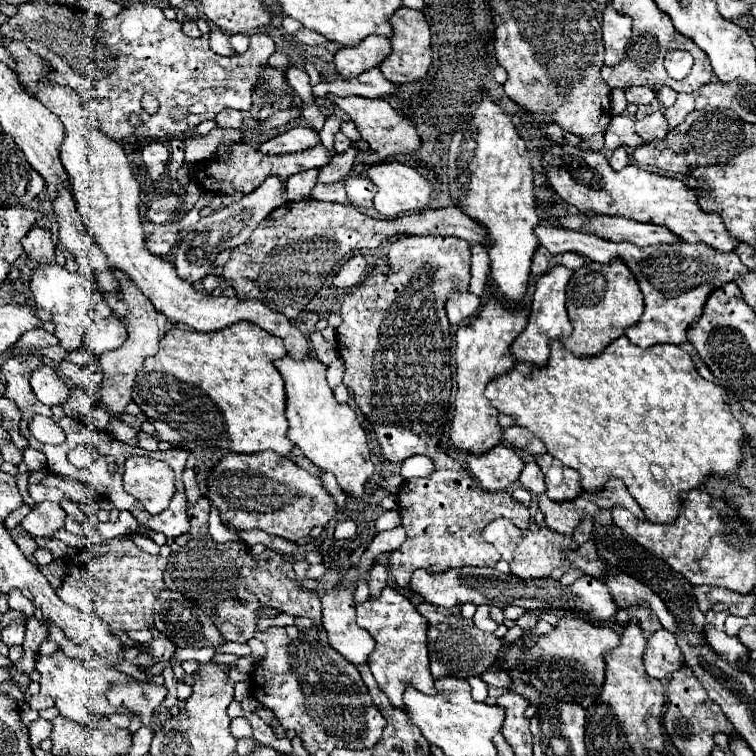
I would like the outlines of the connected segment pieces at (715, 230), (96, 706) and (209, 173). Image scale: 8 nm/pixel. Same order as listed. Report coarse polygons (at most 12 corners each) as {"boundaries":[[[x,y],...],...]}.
{"boundaries":[[[563,133],[541,163],[581,213],[663,225],[733,251],[715,213],[683,181],[637,165],[613,171]],[[63,651],[41,657],[41,693],[63,717],[99,725],[115,713],[109,683]],[[235,143],[229,159],[205,159],[193,177],[205,191],[251,193],[271,173],[287,179],[327,165],[309,151],[263,155]]]}

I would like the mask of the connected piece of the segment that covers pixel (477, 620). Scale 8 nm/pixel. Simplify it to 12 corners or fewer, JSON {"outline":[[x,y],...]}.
{"outline":[[479,605],[473,623],[495,631],[499,625],[489,617],[489,605]]}

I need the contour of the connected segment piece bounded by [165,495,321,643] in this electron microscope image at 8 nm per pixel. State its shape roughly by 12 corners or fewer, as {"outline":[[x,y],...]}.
{"outline":[[187,501],[189,543],[165,585],[227,641],[253,637],[259,603],[321,625],[321,599],[265,549],[215,543],[211,503]]}

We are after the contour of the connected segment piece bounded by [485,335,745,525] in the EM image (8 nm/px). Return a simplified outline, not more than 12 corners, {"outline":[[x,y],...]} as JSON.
{"outline":[[553,341],[485,395],[645,519],[731,479],[745,431],[677,345]]}

